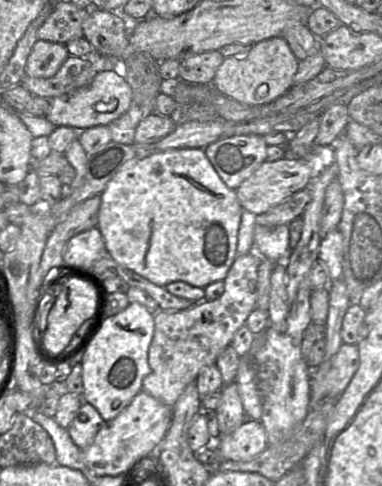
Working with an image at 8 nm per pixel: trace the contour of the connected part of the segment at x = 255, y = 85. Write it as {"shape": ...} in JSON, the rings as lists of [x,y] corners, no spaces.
{"shape":[[[273,37],[252,45],[244,55],[224,58],[211,86],[218,93],[242,104],[263,106],[274,102],[294,86],[298,66],[299,60],[287,41],[282,37]]]}

